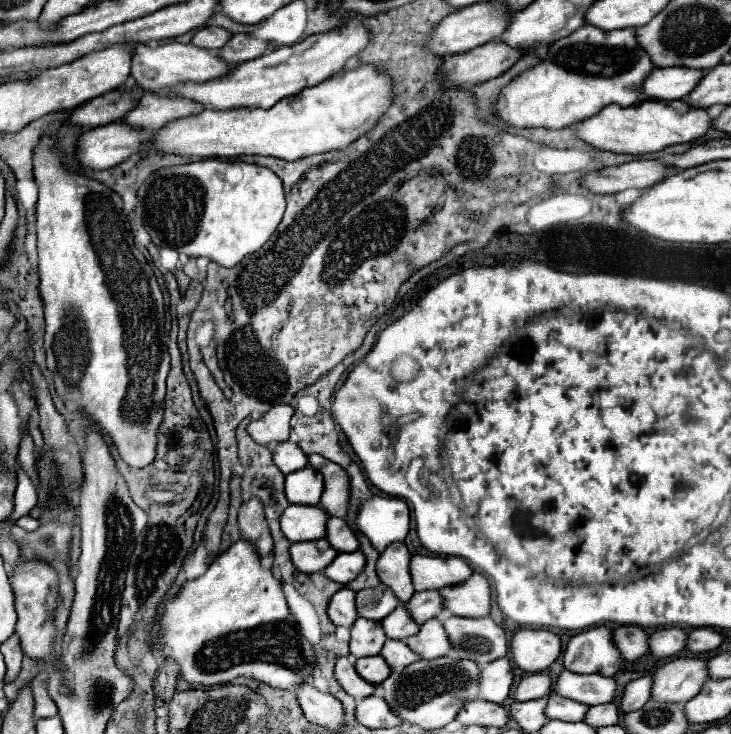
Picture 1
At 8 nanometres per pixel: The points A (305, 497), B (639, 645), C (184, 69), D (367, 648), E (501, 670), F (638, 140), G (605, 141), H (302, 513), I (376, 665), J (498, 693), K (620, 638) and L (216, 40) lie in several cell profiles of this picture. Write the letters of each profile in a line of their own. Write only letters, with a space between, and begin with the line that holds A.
A
B K
C
D
E J
F G
H
I
L

